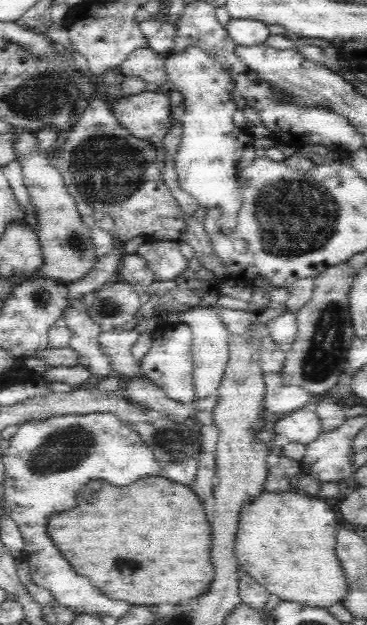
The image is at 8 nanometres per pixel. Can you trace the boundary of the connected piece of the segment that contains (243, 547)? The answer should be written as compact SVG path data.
M301 491L263 493L241 507L239 531L235 541L235 557L239 569L253 581L261 583L281 601L295 601L327 609L343 601L349 593L345 573L337 559L337 533L341 525L331 507Z

